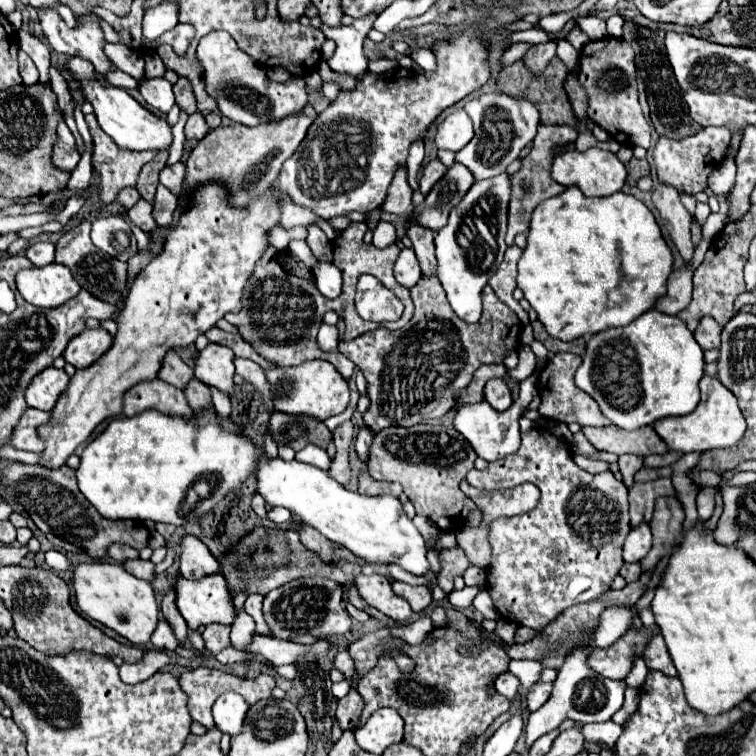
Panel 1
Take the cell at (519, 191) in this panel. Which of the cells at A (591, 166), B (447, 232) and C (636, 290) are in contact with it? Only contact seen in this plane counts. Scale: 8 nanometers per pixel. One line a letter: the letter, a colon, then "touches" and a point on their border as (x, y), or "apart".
A: touches (550, 173)
B: touches (507, 212)
C: touches (540, 203)

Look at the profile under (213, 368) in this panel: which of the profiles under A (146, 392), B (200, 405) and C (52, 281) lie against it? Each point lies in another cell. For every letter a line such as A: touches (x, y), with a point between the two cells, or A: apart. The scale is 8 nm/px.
A: apart
B: touches (202, 382)
C: apart

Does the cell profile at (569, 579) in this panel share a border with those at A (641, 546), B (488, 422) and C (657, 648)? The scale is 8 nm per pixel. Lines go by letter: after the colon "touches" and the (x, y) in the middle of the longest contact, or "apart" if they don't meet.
A: touches (627, 535)
B: touches (509, 454)
C: apart

